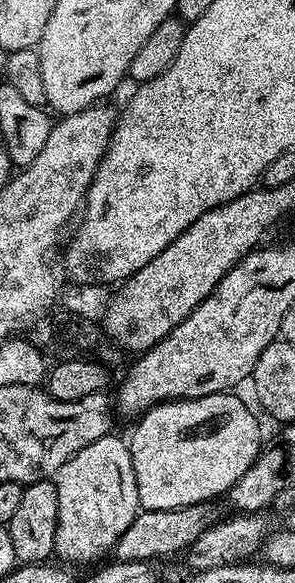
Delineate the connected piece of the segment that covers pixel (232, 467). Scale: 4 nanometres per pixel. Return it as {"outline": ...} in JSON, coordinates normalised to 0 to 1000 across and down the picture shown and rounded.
{"outline":[[[786,672],[753,676],[715,676],[712,679],[685,679],[681,683],[631,683],[590,690],[549,690],[539,696],[512,696],[498,707],[478,710],[461,731],[447,738],[447,751],[434,758],[434,772],[447,777],[447,794],[454,796],[454,823],[468,830],[468,858],[478,870],[495,875],[600,875],[603,871],[631,871],[644,864],[671,864],[675,861],[719,861],[732,852],[769,849],[783,834],[807,830],[807,823],[820,823],[820,816],[834,816],[841,804],[868,792],[868,784],[881,780],[881,767],[888,763],[888,750],[881,751],[881,724],[854,712],[854,703],[803,678]]]}

